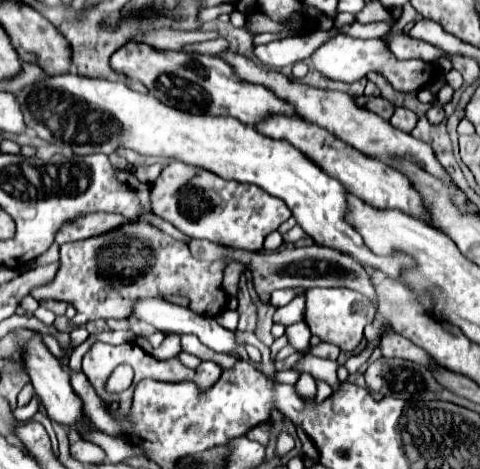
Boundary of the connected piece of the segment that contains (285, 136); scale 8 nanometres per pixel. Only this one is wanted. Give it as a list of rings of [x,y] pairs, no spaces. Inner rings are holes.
[[[274,115],[270,119],[264,119],[256,129],[262,135],[266,135],[266,137],[288,141],[290,145],[300,149],[316,165],[320,165],[328,175],[332,175],[334,179],[340,179],[342,185],[352,195],[362,199],[364,203],[370,203],[376,209],[398,209],[398,211],[404,211],[406,215],[410,215],[414,219],[422,219],[422,223],[432,227],[432,223],[428,219],[430,211],[428,211],[428,207],[424,207],[422,197],[412,187],[412,183],[410,183],[410,179],[406,175],[402,175],[398,169],[392,169],[386,163],[378,161],[378,159],[372,159],[372,157],[360,153],[358,149],[354,149],[348,143],[336,139],[332,133],[328,133],[322,127],[318,127],[316,123],[308,123],[304,119],[292,119],[292,117]]]

